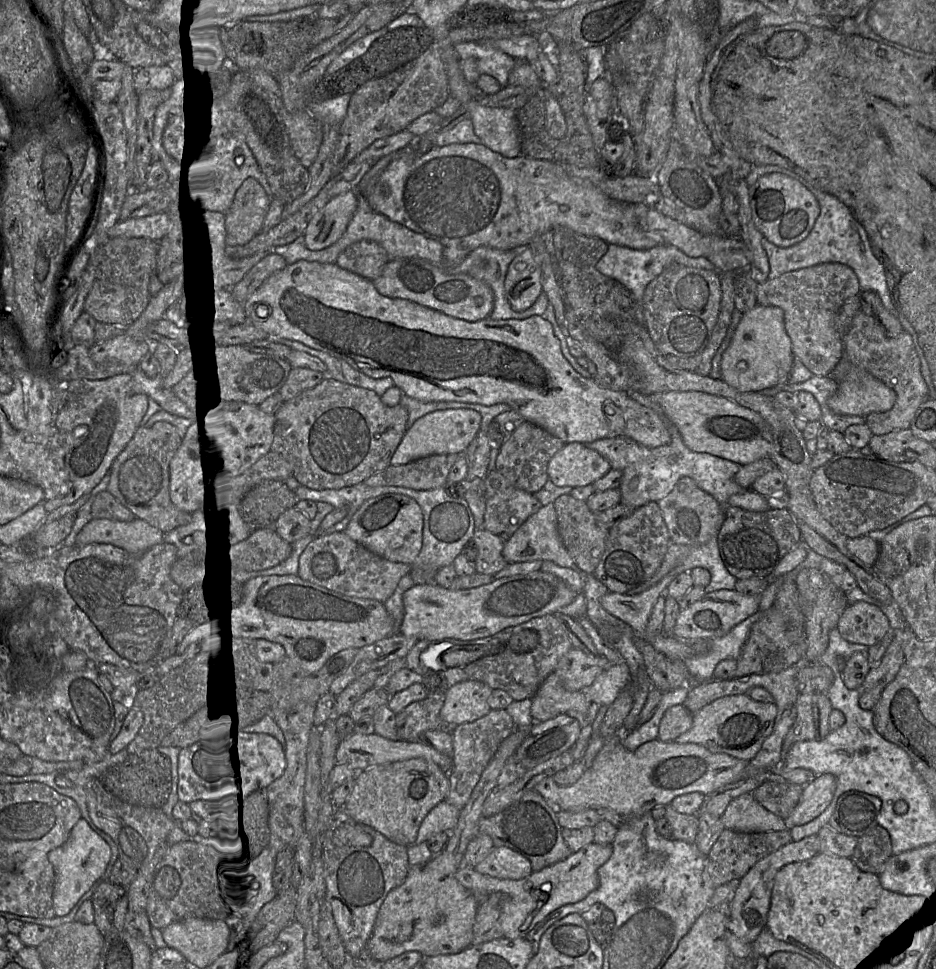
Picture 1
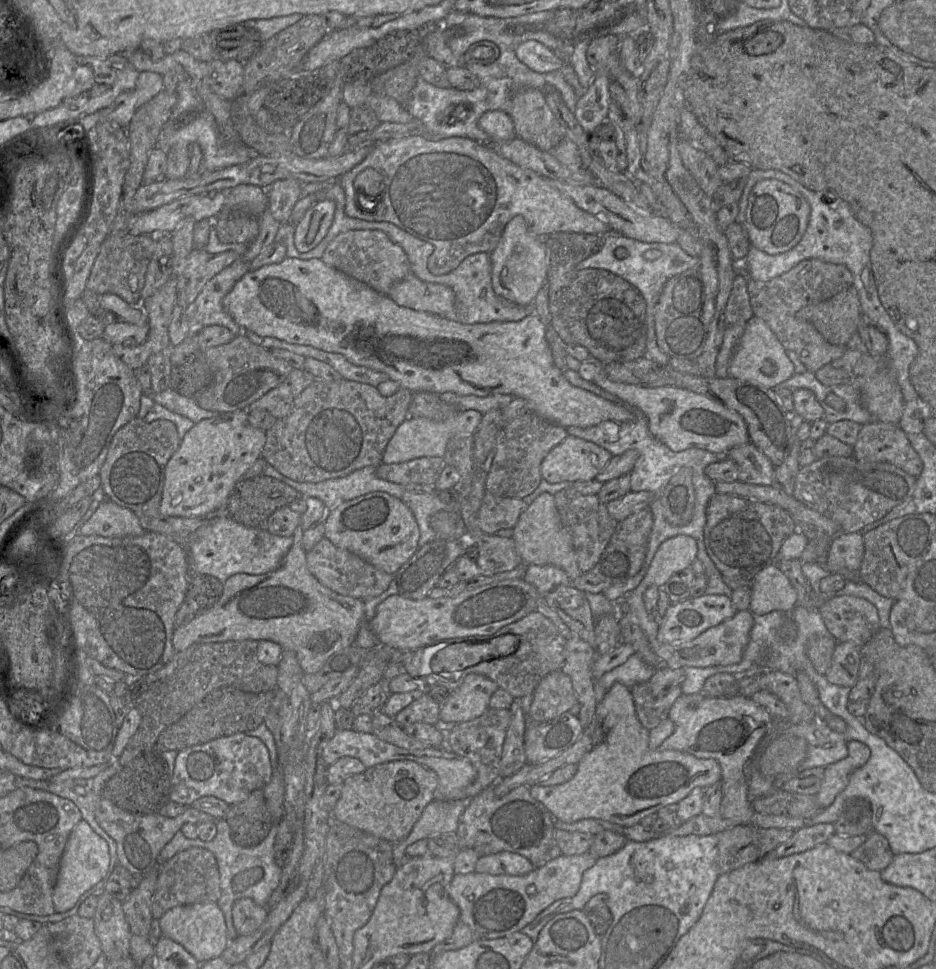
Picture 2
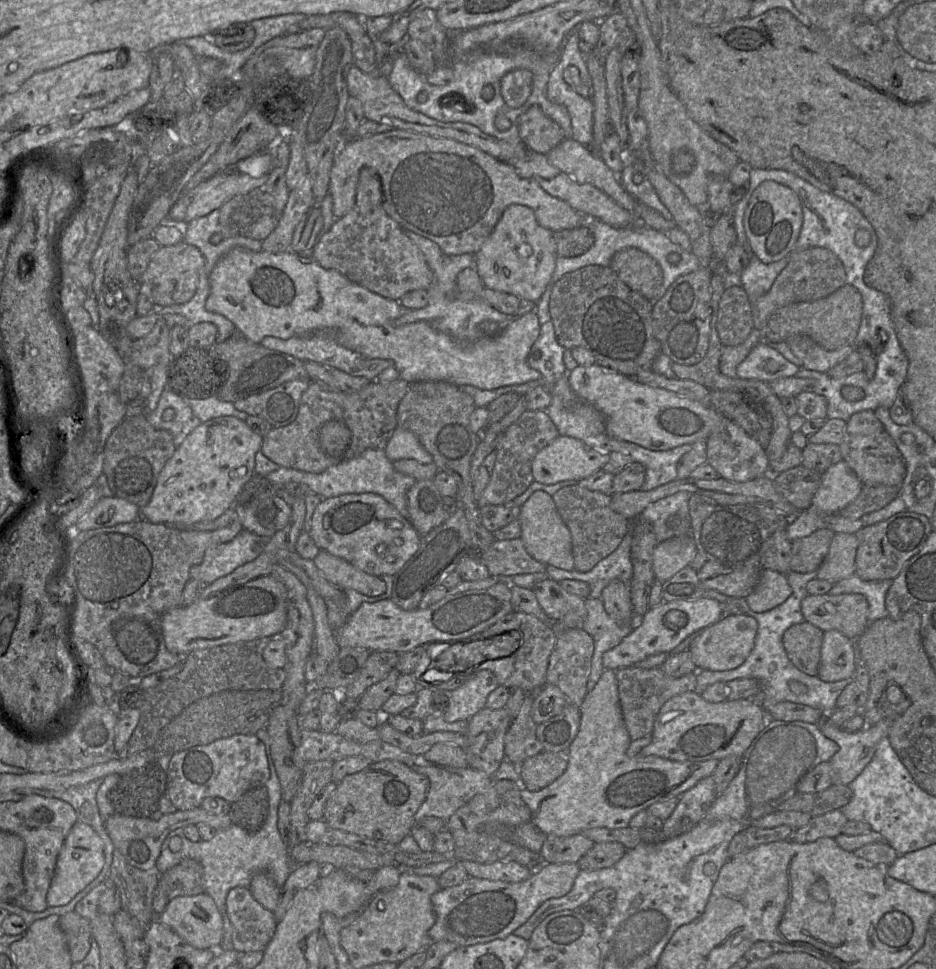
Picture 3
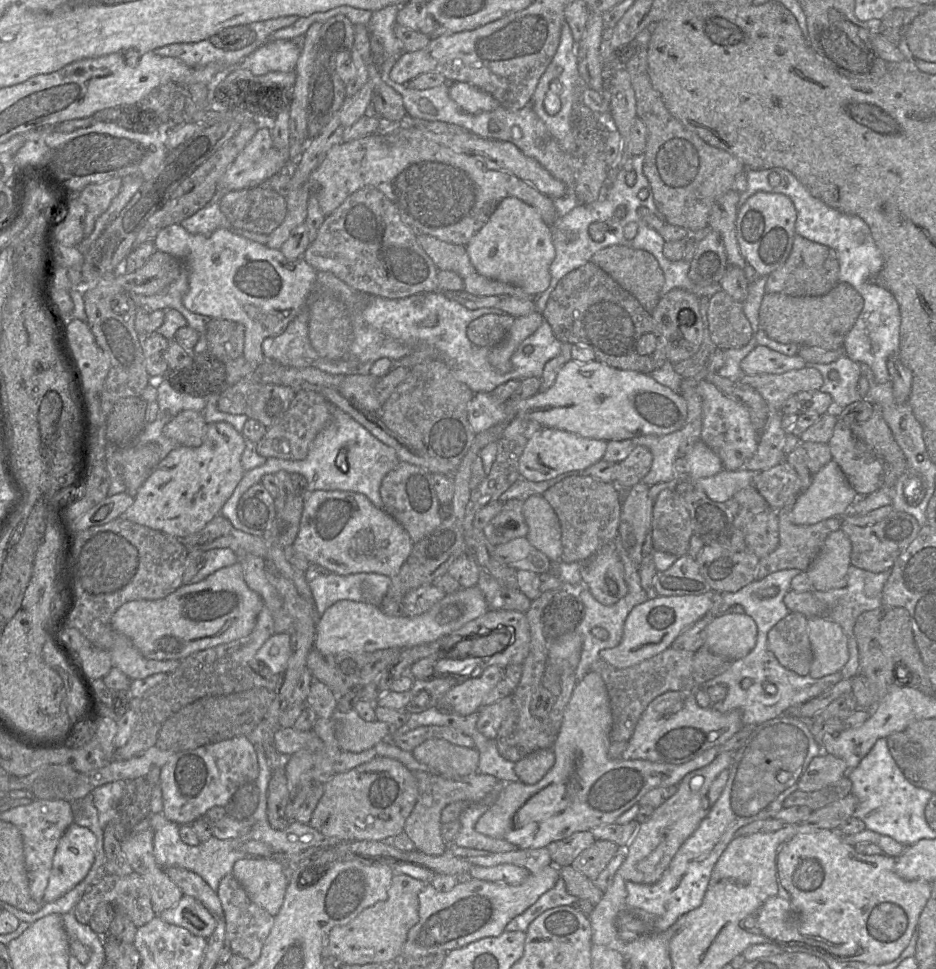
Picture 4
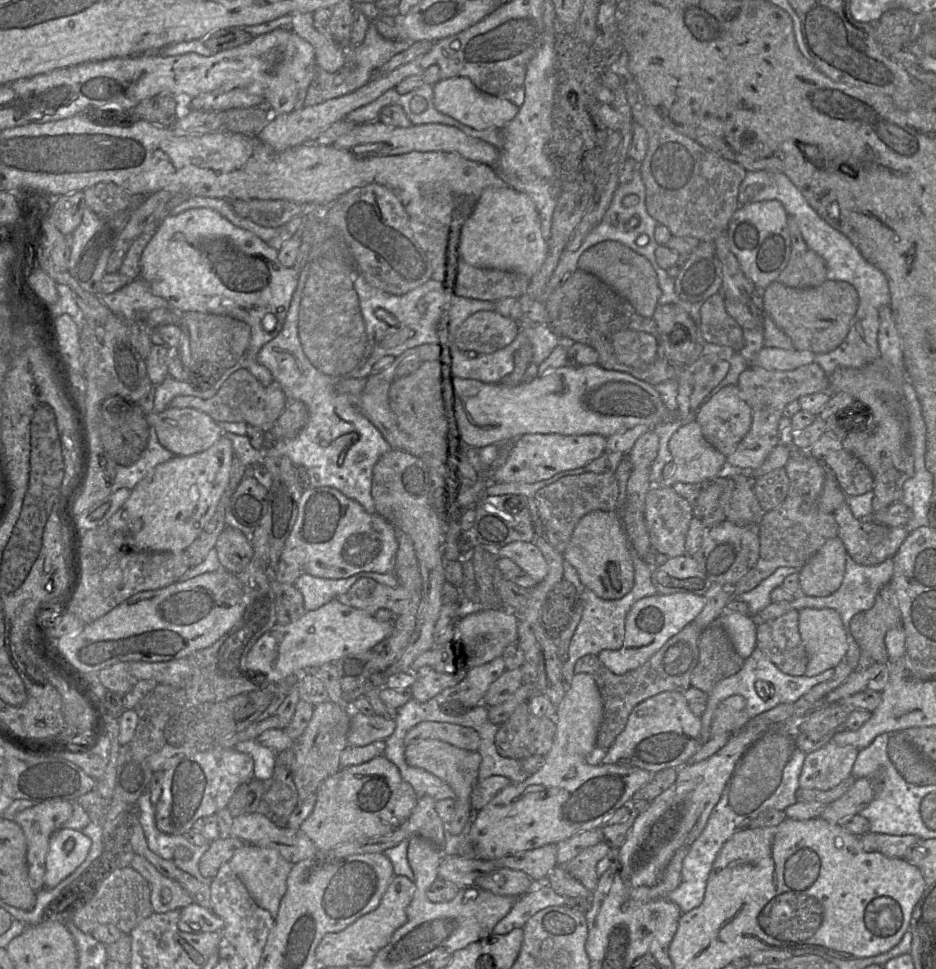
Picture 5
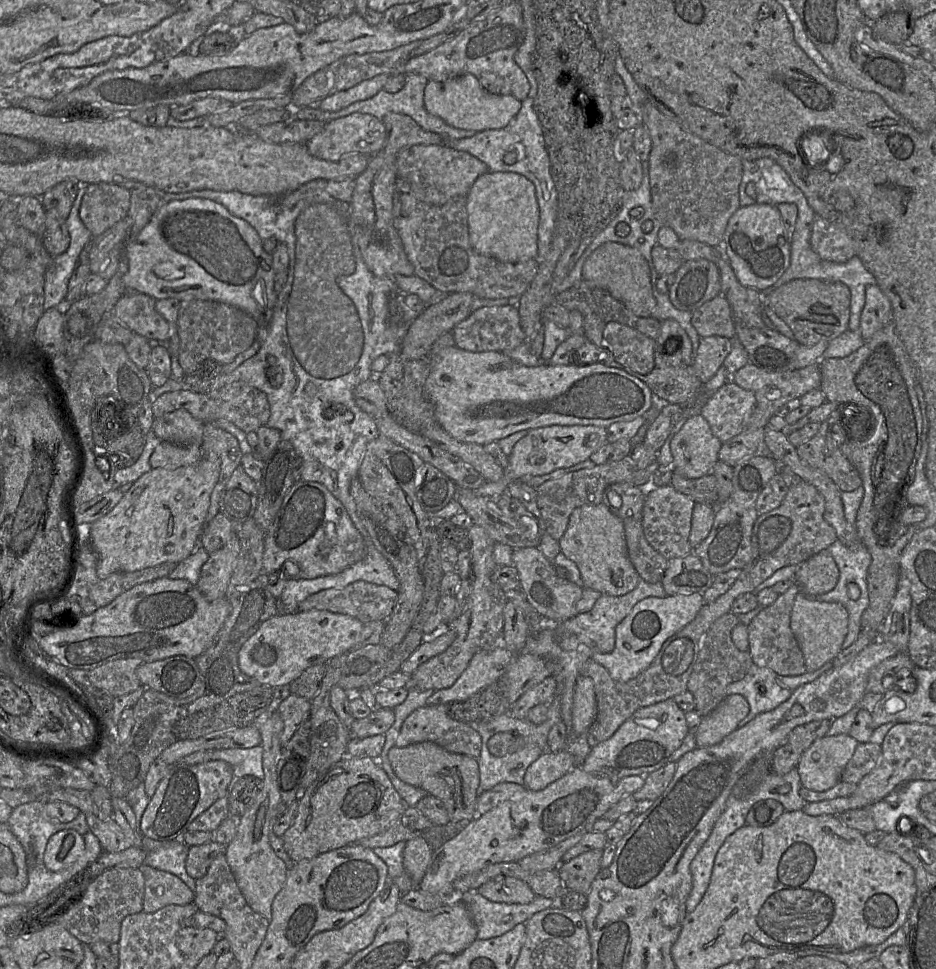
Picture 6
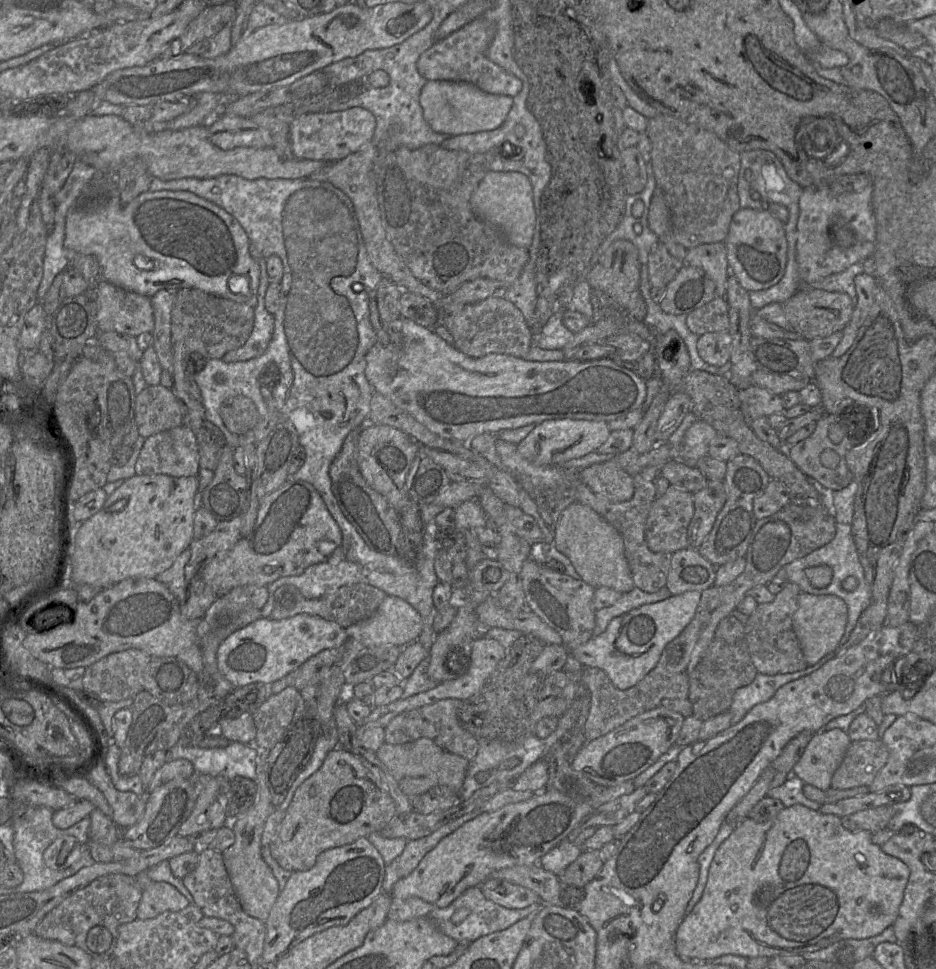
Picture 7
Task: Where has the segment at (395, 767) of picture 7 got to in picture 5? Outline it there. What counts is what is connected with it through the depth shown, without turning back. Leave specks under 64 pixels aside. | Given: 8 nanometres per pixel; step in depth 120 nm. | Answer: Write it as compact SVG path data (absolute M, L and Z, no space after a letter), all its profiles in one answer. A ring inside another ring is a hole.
M425 739L405 747L404 757L409 766L431 773L452 789L455 808L452 819L445 824L445 831L450 835L460 834L472 816L470 796L478 783L479 767L482 761L480 753L466 751L440 740Z

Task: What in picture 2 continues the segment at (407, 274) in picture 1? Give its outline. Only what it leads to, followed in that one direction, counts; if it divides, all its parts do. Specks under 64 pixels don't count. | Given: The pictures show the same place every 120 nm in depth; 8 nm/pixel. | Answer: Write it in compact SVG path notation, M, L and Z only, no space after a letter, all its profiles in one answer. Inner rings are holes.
M410 273L396 282L387 295L399 306L446 317L455 311L455 294L445 285L420 280Z

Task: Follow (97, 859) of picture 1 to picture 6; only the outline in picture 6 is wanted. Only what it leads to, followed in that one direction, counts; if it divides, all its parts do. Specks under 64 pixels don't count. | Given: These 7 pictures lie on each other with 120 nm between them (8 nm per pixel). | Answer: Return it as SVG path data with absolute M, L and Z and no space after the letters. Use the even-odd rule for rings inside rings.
M62 830L48 840L43 863L51 871L57 872L68 868L84 853L85 840L75 830Z

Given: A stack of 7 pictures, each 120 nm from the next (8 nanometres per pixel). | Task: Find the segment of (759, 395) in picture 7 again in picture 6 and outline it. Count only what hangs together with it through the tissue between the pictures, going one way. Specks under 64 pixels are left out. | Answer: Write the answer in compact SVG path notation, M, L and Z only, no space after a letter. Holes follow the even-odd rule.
M727 382L705 403L700 415L709 424L713 435L724 443L747 427L755 403L752 392Z

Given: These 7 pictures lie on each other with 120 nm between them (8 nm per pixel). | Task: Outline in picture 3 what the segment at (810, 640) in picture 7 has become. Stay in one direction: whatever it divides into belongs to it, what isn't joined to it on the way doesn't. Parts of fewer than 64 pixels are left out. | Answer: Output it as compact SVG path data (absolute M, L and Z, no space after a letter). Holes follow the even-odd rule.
M825 631L817 677L824 682L853 679L859 662L855 644L838 631Z

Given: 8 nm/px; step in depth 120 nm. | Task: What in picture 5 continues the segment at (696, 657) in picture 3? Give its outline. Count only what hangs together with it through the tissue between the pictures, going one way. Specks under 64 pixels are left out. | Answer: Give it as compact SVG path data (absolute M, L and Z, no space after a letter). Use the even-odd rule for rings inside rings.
M724 613L720 619L737 653L743 659L750 657L756 648L757 628L751 616L739 613Z

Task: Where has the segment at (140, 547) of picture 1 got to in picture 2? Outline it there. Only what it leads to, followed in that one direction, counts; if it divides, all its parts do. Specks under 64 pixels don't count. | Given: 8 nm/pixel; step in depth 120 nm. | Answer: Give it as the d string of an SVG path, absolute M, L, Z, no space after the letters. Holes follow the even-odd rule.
M110 499L100 503L95 513L78 531L83 536L103 537L140 536L146 530L141 526L136 514Z

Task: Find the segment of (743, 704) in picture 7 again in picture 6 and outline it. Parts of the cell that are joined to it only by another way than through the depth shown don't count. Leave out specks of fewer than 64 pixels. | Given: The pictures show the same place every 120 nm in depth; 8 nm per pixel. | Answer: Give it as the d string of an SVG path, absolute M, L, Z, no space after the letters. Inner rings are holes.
M831 661L813 672L782 676L753 663L743 679L729 684L726 688L727 696L739 694L749 704L749 712L738 722L737 728L744 726L758 714L776 708L786 701L797 687L812 682L830 669L832 669Z

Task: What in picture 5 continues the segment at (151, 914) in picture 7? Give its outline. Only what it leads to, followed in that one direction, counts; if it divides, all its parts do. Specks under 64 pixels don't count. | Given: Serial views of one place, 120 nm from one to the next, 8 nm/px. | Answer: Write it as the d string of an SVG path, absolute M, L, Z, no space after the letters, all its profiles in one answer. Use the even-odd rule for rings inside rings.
M134 854L129 865L148 882L150 902L154 913L181 910L193 903L186 890L174 880L162 875L143 856Z

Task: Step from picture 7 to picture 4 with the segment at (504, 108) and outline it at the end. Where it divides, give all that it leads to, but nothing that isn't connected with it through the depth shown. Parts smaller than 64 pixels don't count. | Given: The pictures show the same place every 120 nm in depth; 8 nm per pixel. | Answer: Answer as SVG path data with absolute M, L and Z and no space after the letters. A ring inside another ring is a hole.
M450 82L449 95L464 112L470 114L491 111L500 105L488 92L467 82Z

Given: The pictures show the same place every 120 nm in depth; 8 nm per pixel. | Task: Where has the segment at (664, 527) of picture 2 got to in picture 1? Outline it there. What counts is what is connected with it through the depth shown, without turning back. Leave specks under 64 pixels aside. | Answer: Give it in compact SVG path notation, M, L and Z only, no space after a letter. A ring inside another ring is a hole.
M664 420L664 424L668 428L671 440L669 444L660 447L648 448L625 436L603 438L584 444L607 459L611 469L622 472L619 486L621 504L638 508L649 502L658 502L682 477L693 479L697 486L711 495L722 508L727 505L730 496L743 492L744 488L734 481L735 474L743 465L709 453L691 451L683 443L676 426L669 420ZM712 537L707 543L697 546L670 542L662 564L652 579L626 594L637 595L649 589L667 574L677 576L685 571L690 572L695 567L705 568L710 573L711 579L704 587L705 593L735 588L737 579L725 568L719 555L717 537Z

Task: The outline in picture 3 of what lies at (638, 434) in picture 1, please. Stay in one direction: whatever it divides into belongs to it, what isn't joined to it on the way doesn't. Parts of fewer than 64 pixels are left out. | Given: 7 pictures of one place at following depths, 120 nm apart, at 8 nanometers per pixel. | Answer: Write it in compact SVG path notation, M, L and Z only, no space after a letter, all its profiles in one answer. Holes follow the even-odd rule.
M234 248L216 263L209 275L209 283L210 293L205 309L227 318L241 336L255 344L259 344L264 337L286 340L296 336L324 335L365 358L391 361L400 378L407 383L444 381L458 387L471 385L492 390L541 379L541 373L532 369L527 362L541 329L535 311L517 317L495 335L485 336L471 343L460 343L448 334L432 328L427 322L395 326L394 321L405 310L413 309L406 309L399 302L375 294L335 271L323 269L312 258L298 256L292 251L268 253Z

